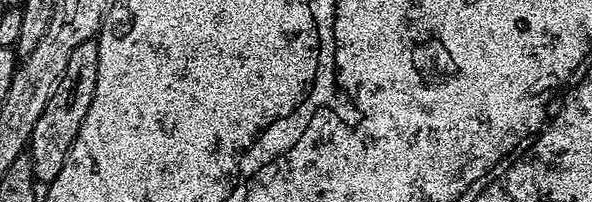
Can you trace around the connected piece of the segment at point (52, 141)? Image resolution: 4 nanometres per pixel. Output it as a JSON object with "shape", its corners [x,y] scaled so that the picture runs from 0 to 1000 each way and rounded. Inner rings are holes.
{"shape":[[[160,193],[137,203],[123,267],[117,277],[117,322],[110,322],[110,361],[90,441],[90,480],[83,480],[83,520],[76,520],[76,559],[63,579],[63,619],[56,619],[56,658],[49,713],[49,762],[56,856],[68,911],[88,906],[103,856],[103,817],[117,777],[117,738],[137,639],[137,599],[144,599],[144,559],[150,559],[150,520],[157,520],[157,460],[164,441],[164,262],[167,223]]]}

